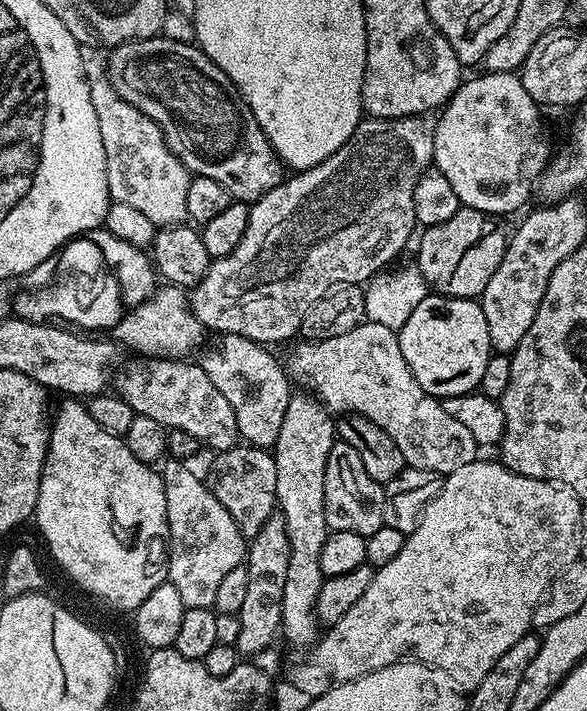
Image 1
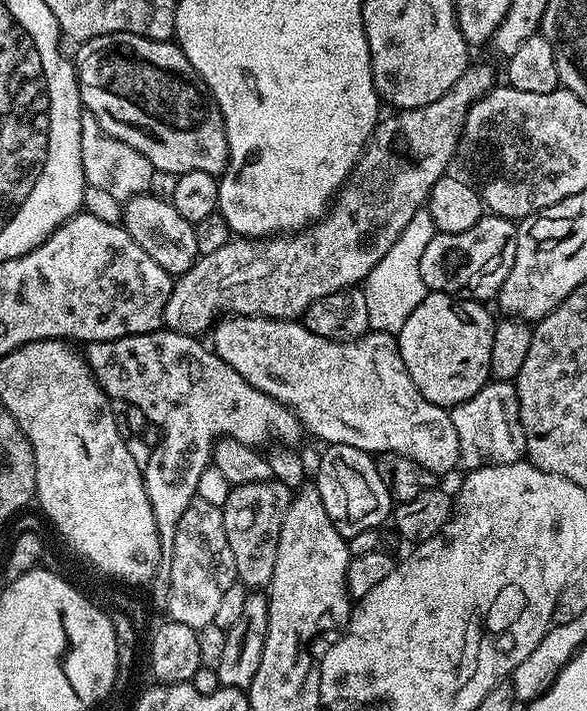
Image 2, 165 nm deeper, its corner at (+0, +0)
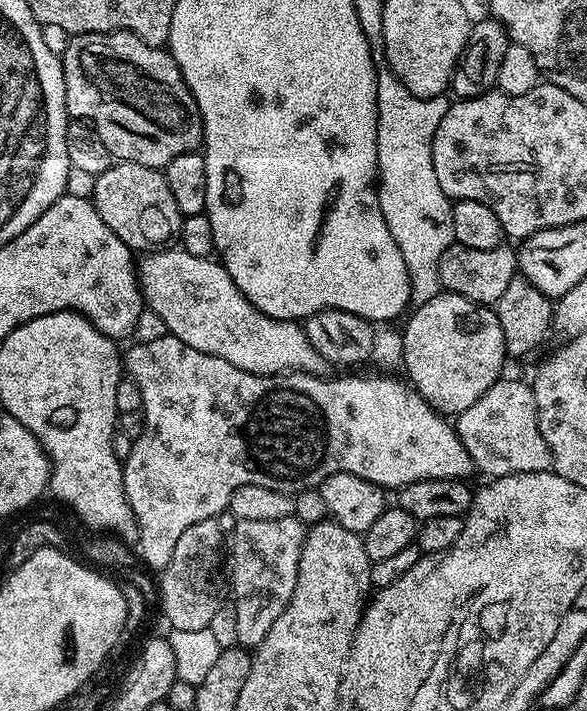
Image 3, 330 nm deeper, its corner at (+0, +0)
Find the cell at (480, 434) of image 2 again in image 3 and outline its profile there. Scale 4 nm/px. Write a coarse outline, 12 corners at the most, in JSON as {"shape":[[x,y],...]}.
{"shape":[[496,380],[454,427],[485,477],[547,472],[531,383]]}

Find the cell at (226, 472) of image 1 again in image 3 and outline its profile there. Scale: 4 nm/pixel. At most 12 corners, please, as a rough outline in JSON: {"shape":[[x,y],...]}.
{"shape":[[236,520],[230,604],[255,650],[298,582],[306,525]]}

